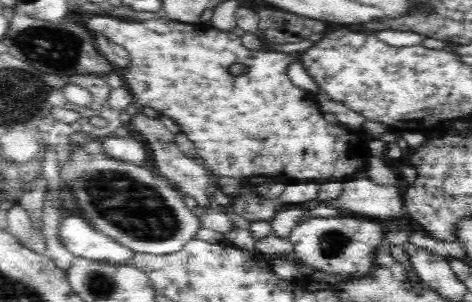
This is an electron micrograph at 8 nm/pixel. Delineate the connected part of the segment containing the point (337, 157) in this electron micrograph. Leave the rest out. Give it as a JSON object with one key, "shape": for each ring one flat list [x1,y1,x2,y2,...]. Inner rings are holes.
{"shape":[[91,16,87,18,84,25,94,36,99,34,107,38,109,42,122,46,131,56,131,70,125,70,121,78,127,85,130,93,134,96,134,106,138,109,140,104,155,108,160,114,167,114,180,126,180,132,185,133,189,140,193,141,196,154,200,161,203,161,212,170,213,175,229,176,231,178,246,178,246,176,279,176,278,180,293,178,293,180,325,180,325,178,343,178,361,172,371,158,367,147,368,137,360,130,349,129,343,124,329,124,324,119,324,114,318,109,315,96,309,92,303,92,301,88,293,86,291,80,287,78,287,64,295,62,291,54,283,52,259,52,259,50,249,50,242,43,242,38,232,32,217,30,216,28,199,28,195,24,183,24,176,20,149,20,149,22,121,22,111,16]]}

